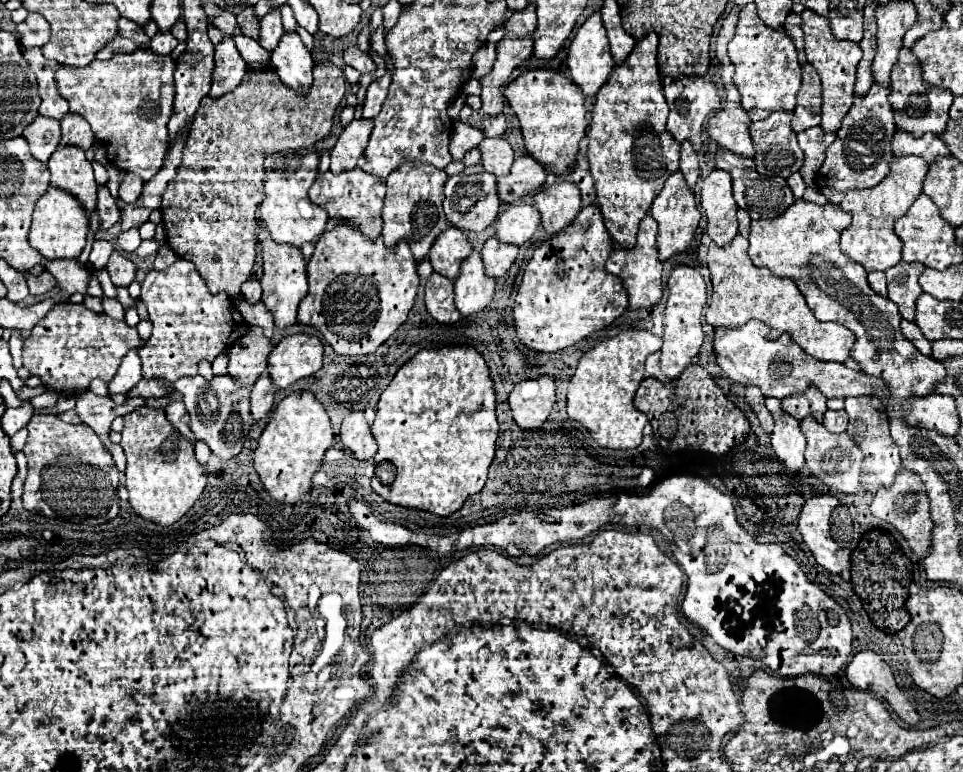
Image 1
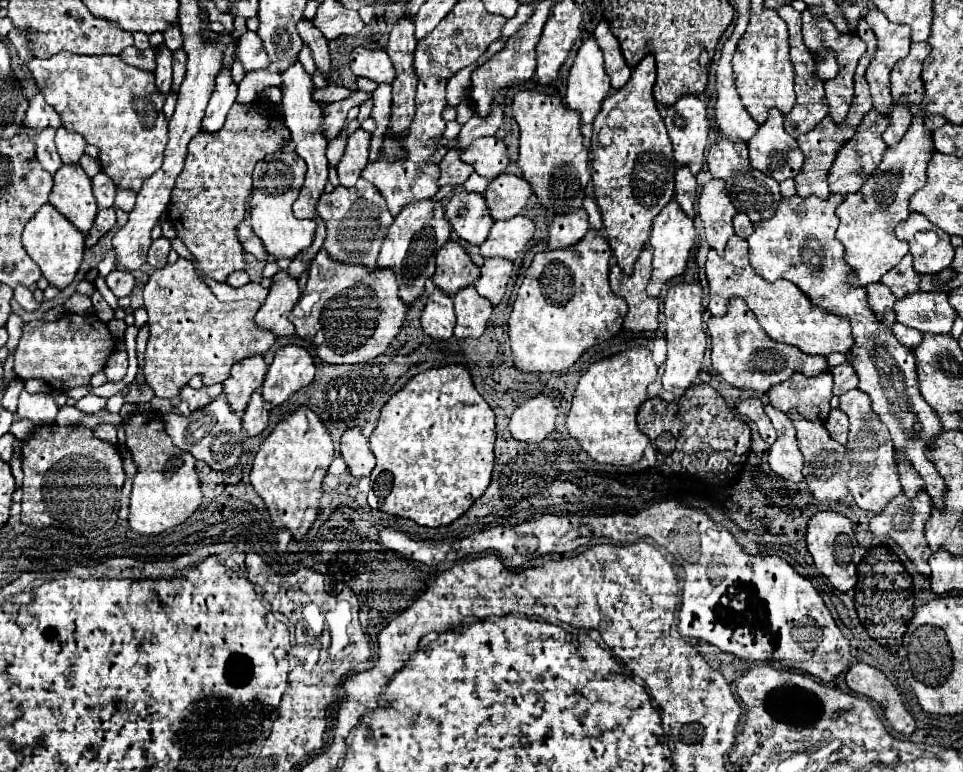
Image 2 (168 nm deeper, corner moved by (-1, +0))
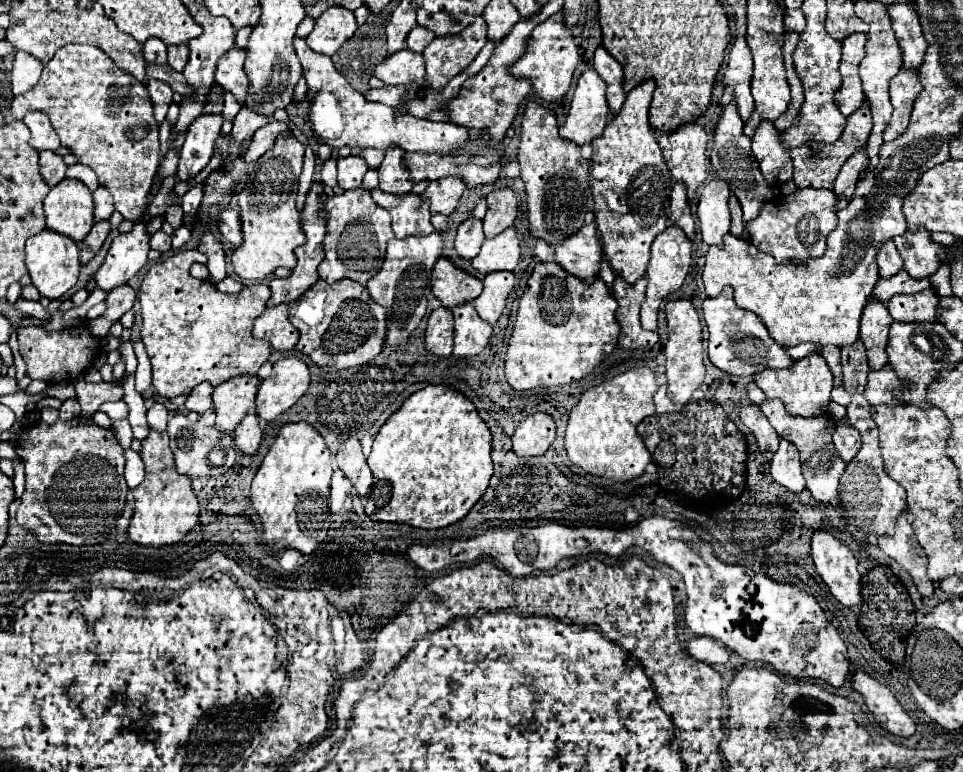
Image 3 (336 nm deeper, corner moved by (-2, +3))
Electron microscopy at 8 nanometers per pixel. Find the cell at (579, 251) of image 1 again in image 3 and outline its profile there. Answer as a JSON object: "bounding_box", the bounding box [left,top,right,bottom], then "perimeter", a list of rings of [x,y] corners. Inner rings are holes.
{"bounding_box":[504,263,620,391],"perimeter":[[[538,263],[528,279],[524,295],[520,297],[516,325],[504,361],[504,375],[510,387],[514,387],[514,391],[528,391],[536,387],[568,385],[572,381],[588,377],[592,369],[600,365],[618,343],[620,327],[614,319],[616,309],[616,299],[610,295],[608,287],[600,279],[596,279],[594,285],[586,285],[578,277],[566,273],[558,263]]]}

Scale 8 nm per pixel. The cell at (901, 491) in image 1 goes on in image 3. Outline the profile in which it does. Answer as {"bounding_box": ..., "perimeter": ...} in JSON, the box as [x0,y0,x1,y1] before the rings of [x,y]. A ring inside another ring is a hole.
{"bounding_box":[878,511,934,597],"perimeter":[[[908,511],[898,517],[896,533],[892,537],[878,537],[878,547],[910,573],[922,597],[930,597],[934,593],[934,583],[926,575],[926,553],[914,537],[908,523]]]}

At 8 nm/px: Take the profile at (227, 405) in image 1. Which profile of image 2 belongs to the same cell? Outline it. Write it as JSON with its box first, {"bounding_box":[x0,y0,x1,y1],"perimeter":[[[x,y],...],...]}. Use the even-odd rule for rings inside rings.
{"bounding_box":[165,394,243,470],"perimeter":[[[221,394],[213,402],[209,402],[209,406],[191,412],[189,418],[173,416],[173,420],[165,424],[165,430],[181,450],[191,452],[197,460],[203,460],[213,470],[229,470],[243,452],[241,418],[243,418],[243,412],[231,410],[225,394]]]}

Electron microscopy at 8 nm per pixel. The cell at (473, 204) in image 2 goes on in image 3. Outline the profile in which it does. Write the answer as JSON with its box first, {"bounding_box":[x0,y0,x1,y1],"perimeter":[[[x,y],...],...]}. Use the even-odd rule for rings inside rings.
{"bounding_box":[454,217,484,261],"perimeter":[[[474,217],[466,219],[458,227],[458,235],[456,235],[456,243],[454,243],[454,249],[456,249],[458,257],[462,257],[466,261],[472,261],[478,255],[482,243],[484,243],[482,221],[478,221]]]}

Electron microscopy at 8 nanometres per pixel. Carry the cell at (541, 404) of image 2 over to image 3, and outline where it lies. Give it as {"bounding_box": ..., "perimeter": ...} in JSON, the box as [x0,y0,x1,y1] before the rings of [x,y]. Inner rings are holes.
{"bounding_box":[512,413,556,457],"perimeter":[[[534,413],[526,417],[512,435],[512,449],[518,457],[540,457],[548,451],[556,437],[554,419],[548,413]]]}

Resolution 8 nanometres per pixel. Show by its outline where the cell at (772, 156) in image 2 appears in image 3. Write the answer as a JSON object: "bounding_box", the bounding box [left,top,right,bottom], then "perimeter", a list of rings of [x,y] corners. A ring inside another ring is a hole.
{"bounding_box":[752,121,792,187],"perimeter":[[[762,121],[758,125],[752,137],[752,153],[770,187],[778,187],[792,177],[790,151],[780,145],[778,129],[772,123]]]}

